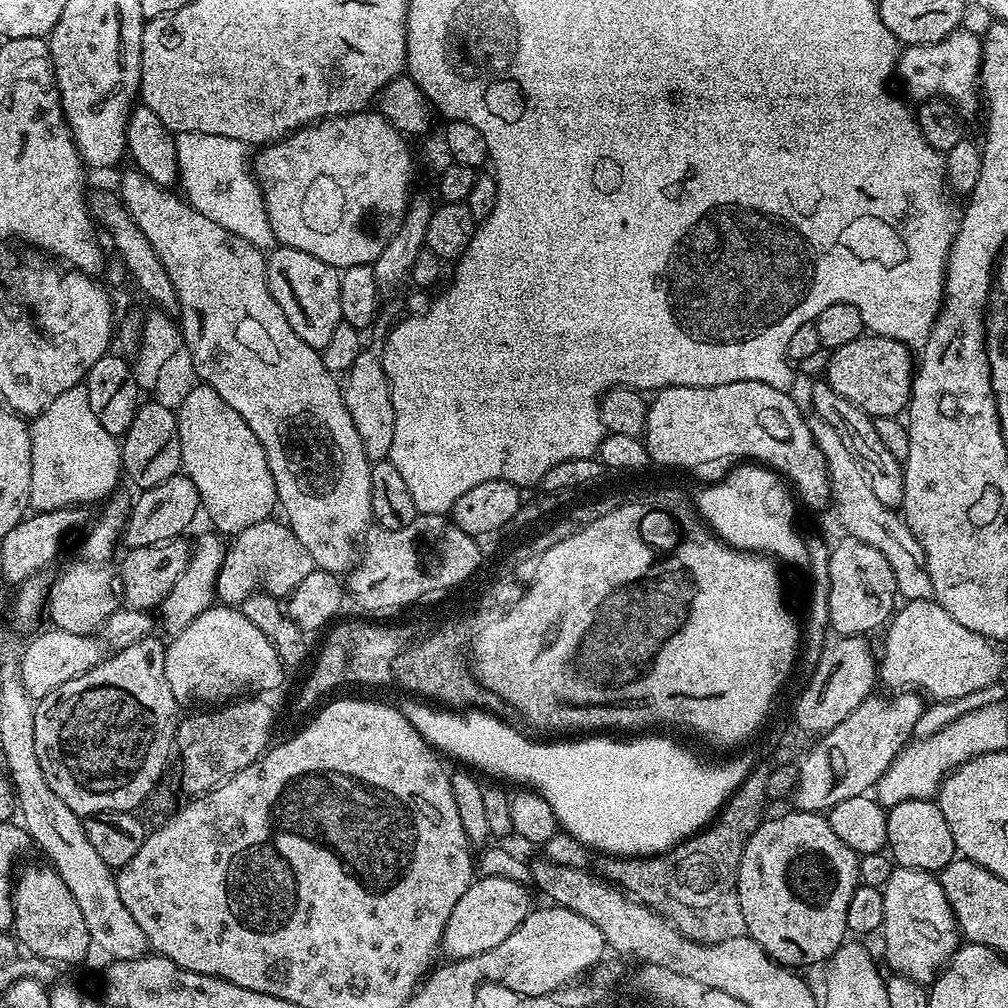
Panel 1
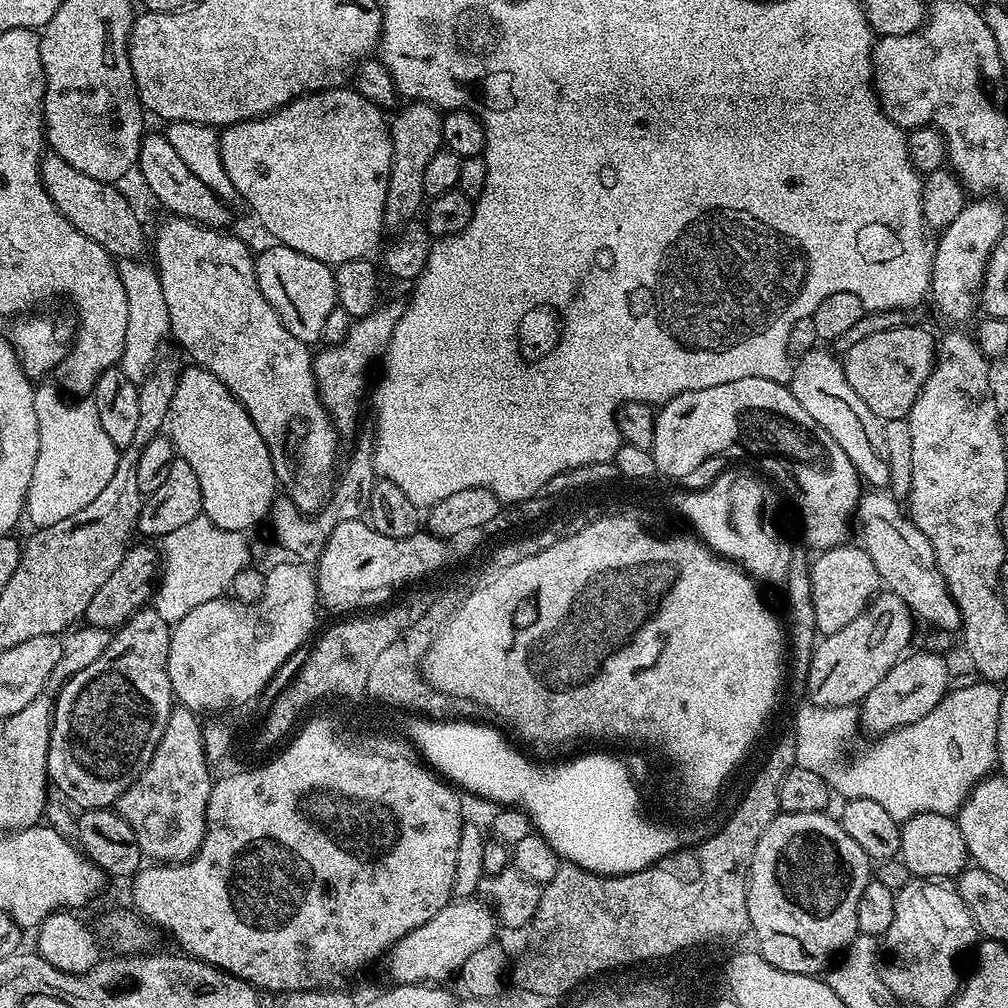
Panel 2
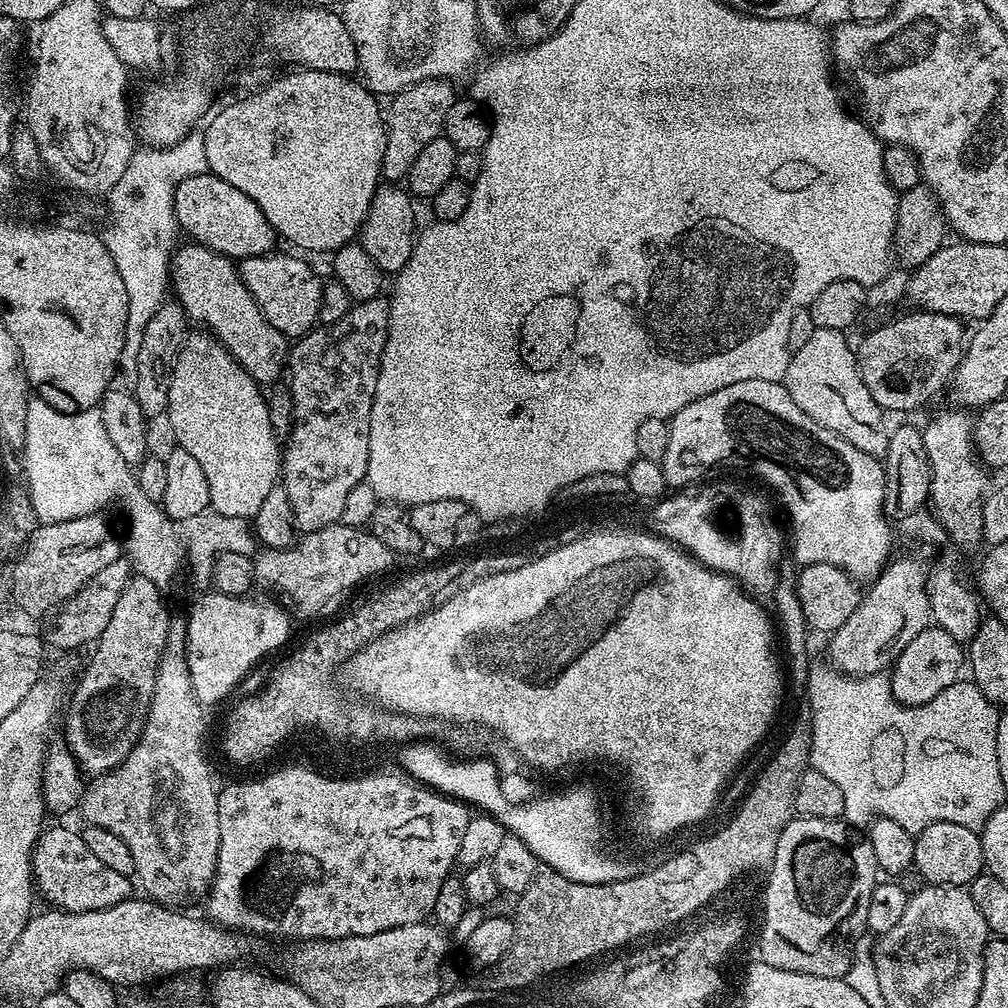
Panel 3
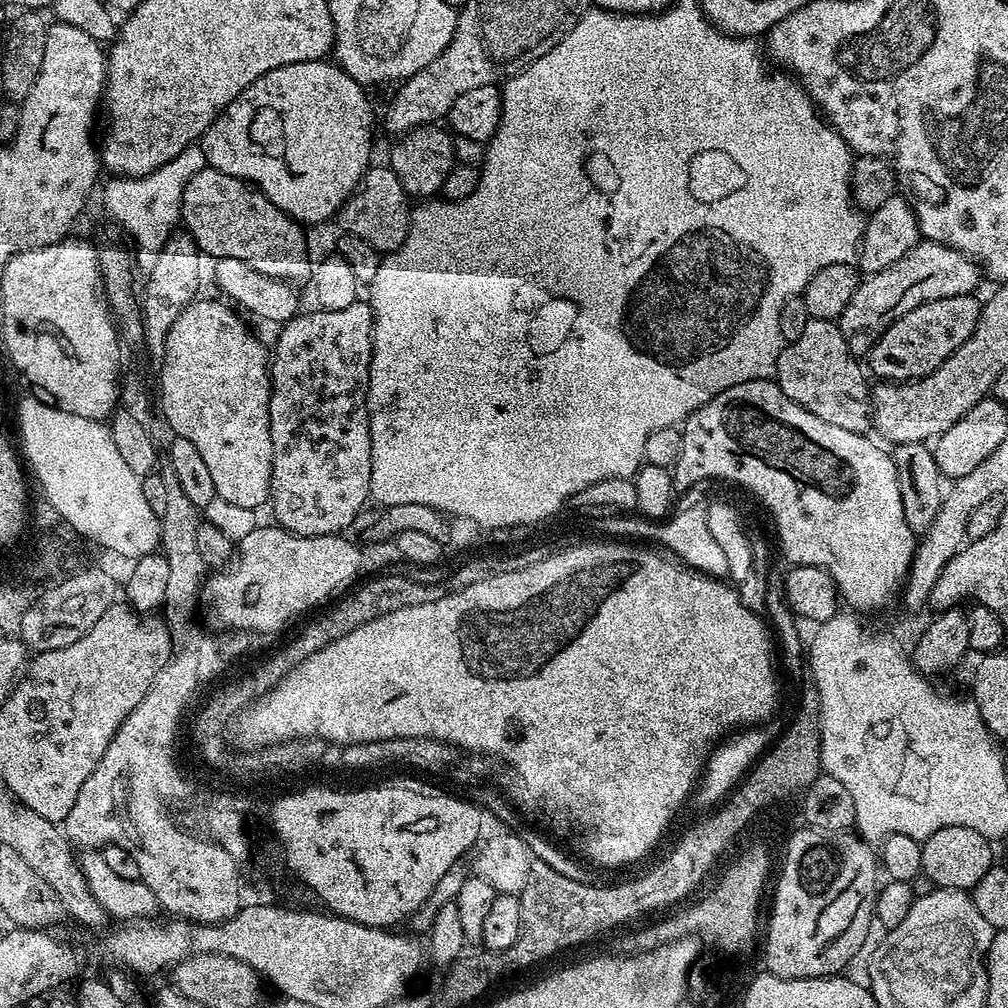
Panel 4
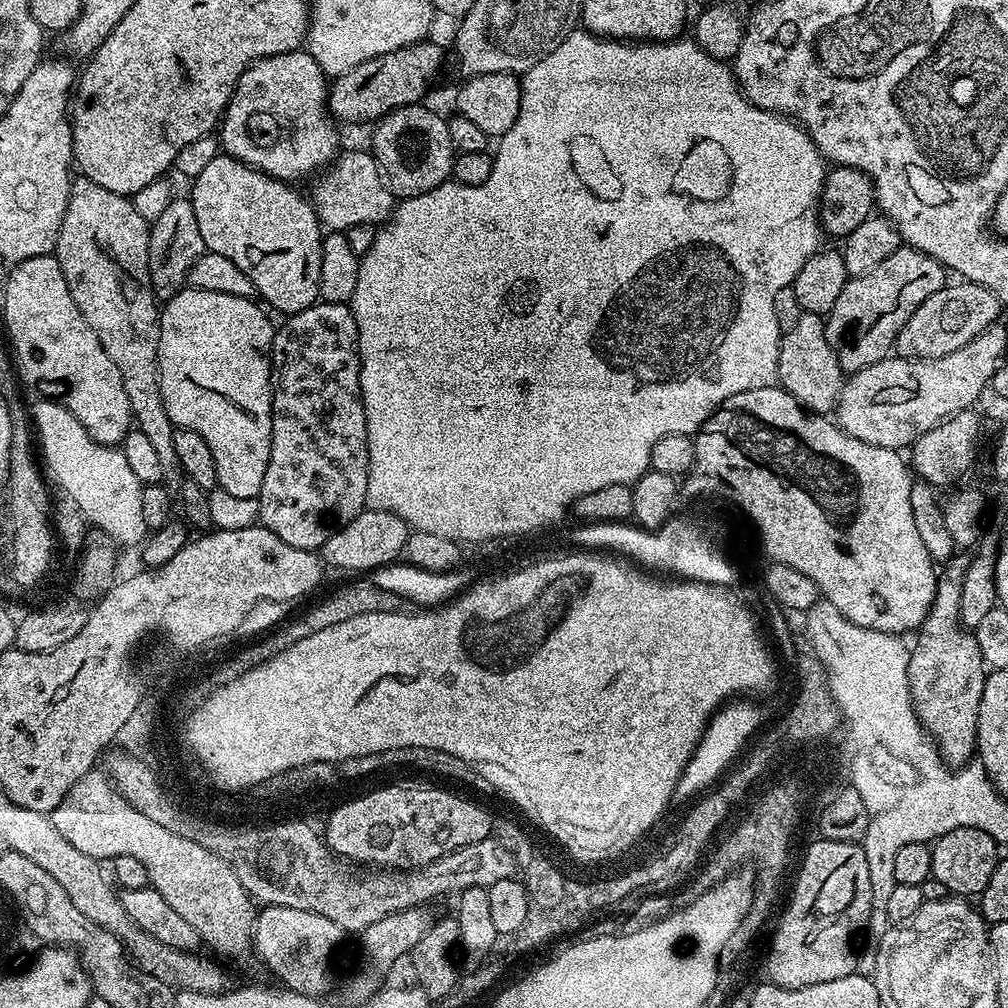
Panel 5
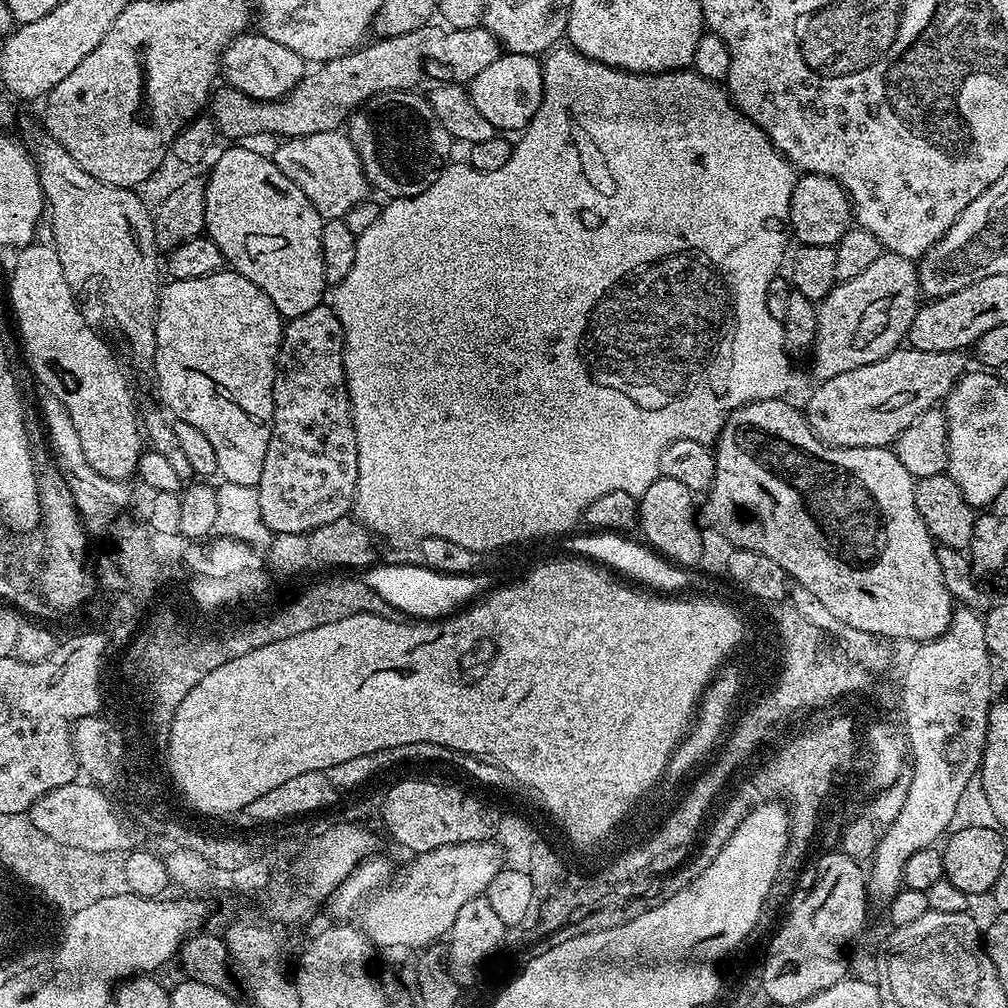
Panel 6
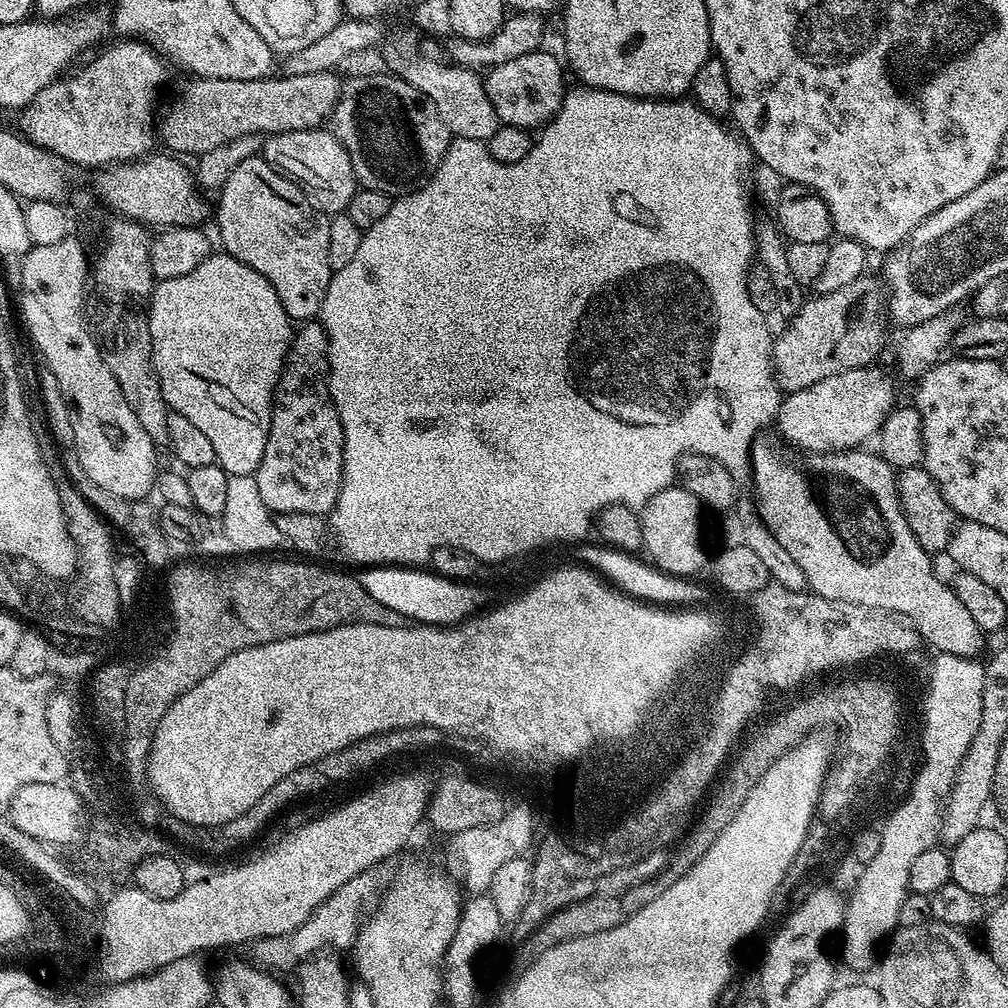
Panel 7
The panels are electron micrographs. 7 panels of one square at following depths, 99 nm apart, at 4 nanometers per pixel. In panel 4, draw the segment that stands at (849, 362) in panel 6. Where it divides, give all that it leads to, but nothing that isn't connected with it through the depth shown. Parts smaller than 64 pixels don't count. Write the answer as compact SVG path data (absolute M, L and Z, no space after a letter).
M921 239L914 250L894 262L894 266L861 279L858 290L854 290L854 298L846 302L846 310L842 310L838 323L850 350L867 354L882 333L898 318L902 318L902 314L910 314L914 306L922 306L938 298L973 295L980 280L982 272L975 260L944 244Z

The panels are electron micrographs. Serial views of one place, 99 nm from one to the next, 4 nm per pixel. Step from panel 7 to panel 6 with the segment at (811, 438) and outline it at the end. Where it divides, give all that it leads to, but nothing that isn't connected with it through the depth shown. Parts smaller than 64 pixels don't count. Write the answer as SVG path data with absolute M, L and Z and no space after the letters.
M901 346L886 358L819 381L808 396L806 415L817 438L833 448L889 447L926 410L937 407L964 375L963 351L923 352Z

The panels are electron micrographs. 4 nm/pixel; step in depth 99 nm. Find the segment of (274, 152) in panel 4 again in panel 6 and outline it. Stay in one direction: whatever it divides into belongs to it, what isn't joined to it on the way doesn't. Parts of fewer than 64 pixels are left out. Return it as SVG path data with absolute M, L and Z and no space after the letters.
M253 30L245 31L243 34L236 37L235 40L232 41L231 44L228 45L227 48L224 49L223 56L220 57L220 66L222 69L222 76L224 76L228 81L226 81L227 87L234 88L236 91L241 92L242 94L246 94L250 98L254 98L255 100L281 100L287 92L294 90L296 86L300 84L300 80L306 74L306 62L302 59L299 54L297 54L294 50L290 50L286 45L282 42L274 42L274 38L266 38L259 31L252 32Z

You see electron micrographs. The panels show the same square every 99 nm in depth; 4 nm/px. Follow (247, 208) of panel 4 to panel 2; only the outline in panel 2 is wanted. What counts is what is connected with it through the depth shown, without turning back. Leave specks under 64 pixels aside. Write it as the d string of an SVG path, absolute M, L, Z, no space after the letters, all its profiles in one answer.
M149 131L140 142L138 172L144 175L144 184L152 191L152 196L164 208L169 208L172 216L192 220L195 224L204 224L208 228L223 229L228 220L228 206L204 182L198 178L178 158L178 150L170 146L167 135Z

